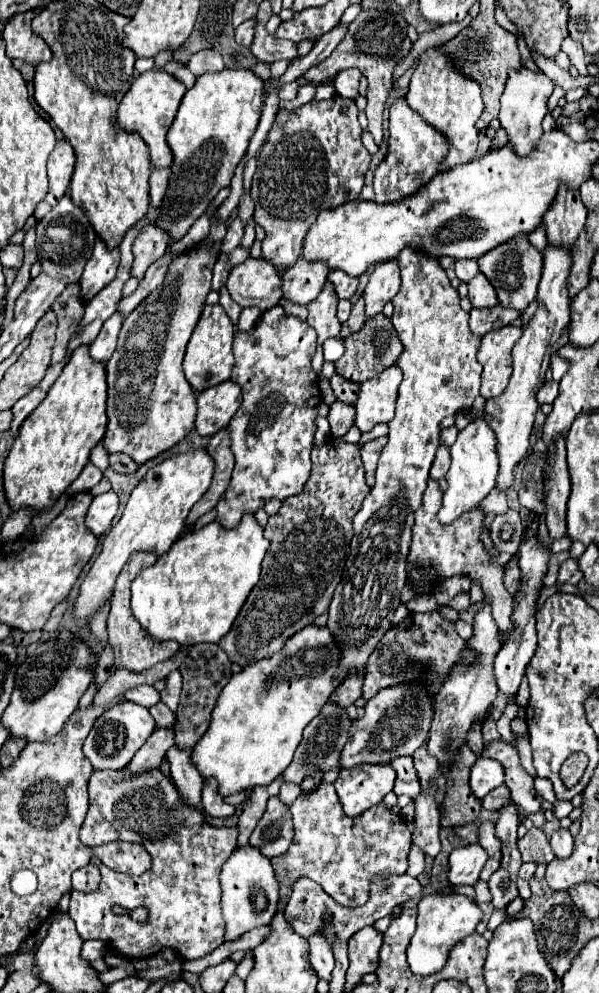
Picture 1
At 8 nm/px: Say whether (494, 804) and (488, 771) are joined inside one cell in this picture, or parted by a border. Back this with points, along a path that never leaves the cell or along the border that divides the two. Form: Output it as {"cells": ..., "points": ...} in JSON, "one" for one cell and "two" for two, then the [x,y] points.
{"cells":"two","points":[[482,800],[491,791],[493,791],[493,789],[496,789],[497,787],[500,787],[502,784],[504,784]]}

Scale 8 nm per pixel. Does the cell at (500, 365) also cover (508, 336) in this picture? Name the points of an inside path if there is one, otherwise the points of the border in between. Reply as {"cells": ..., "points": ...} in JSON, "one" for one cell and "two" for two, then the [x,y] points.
{"cells":"one","points":[[499,351]]}

